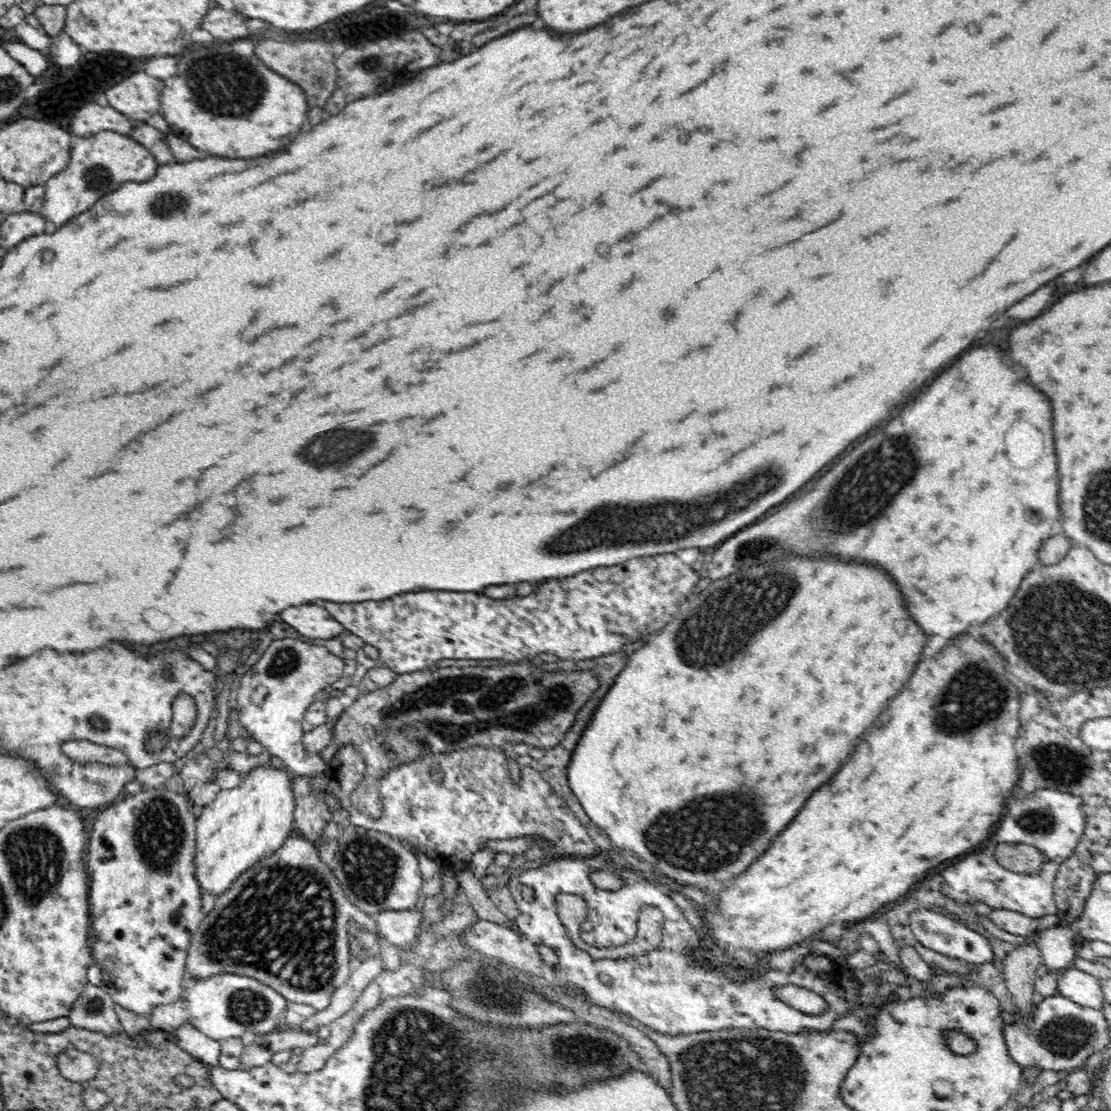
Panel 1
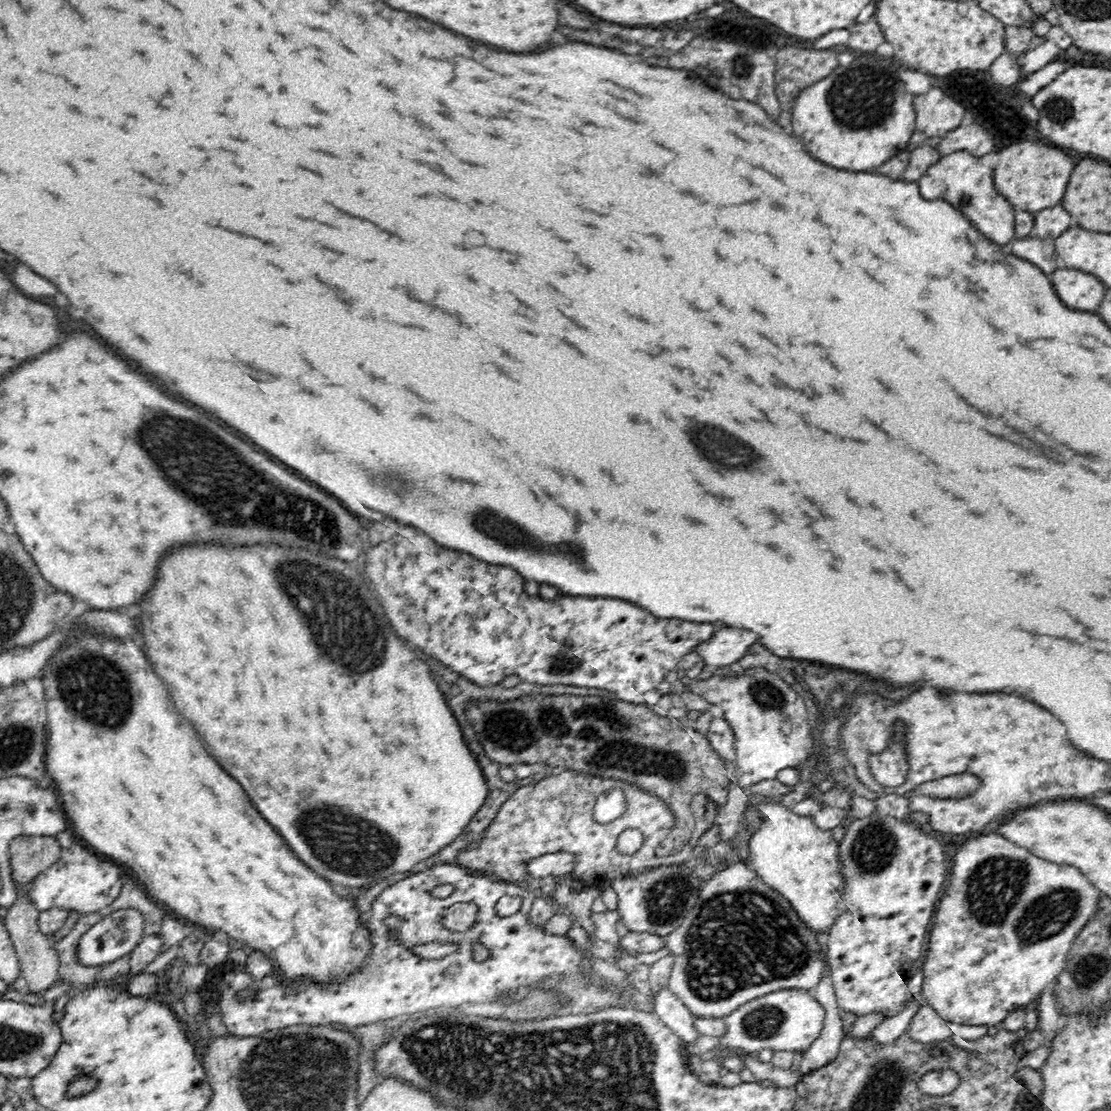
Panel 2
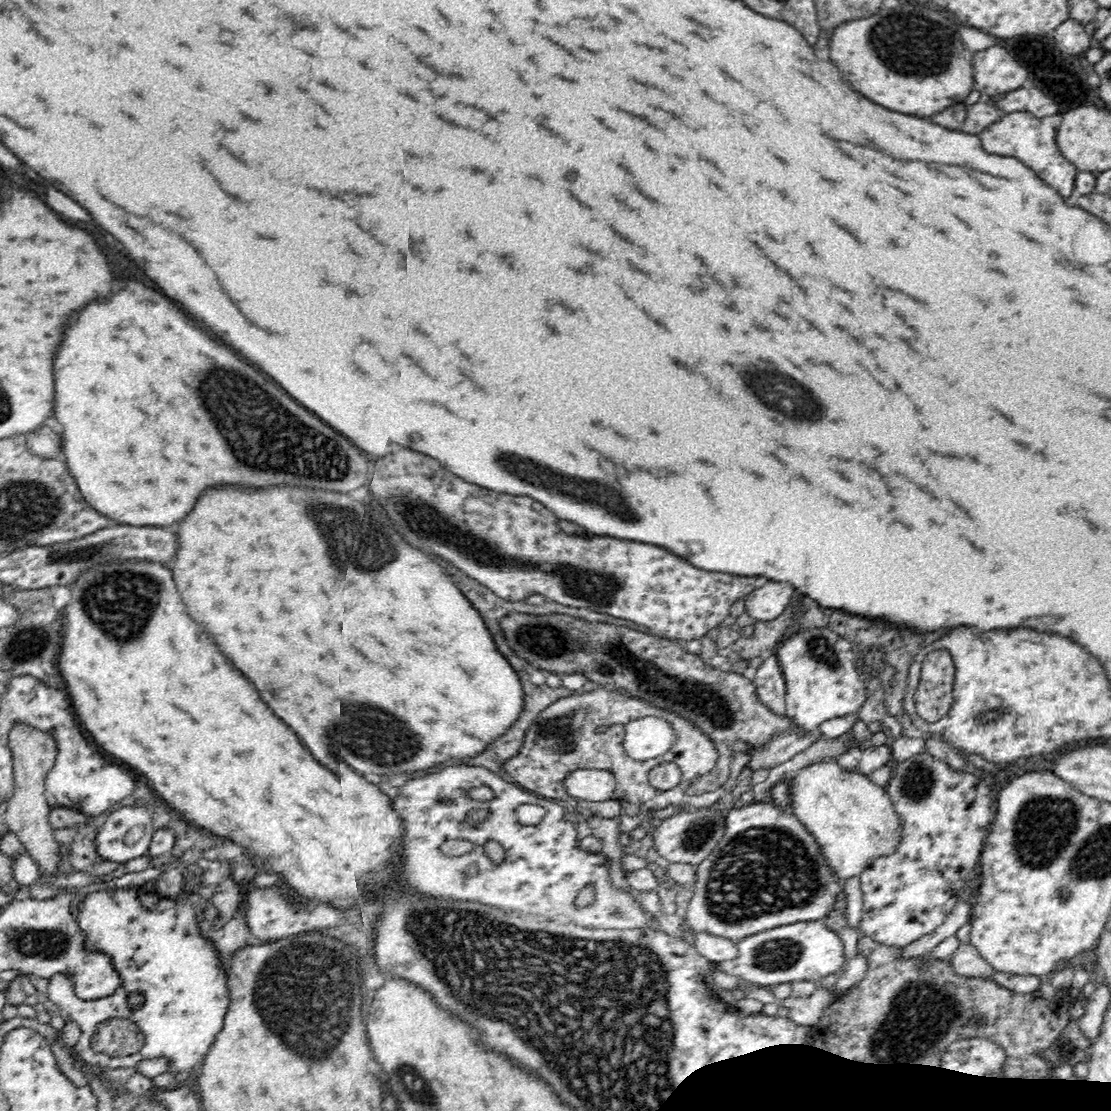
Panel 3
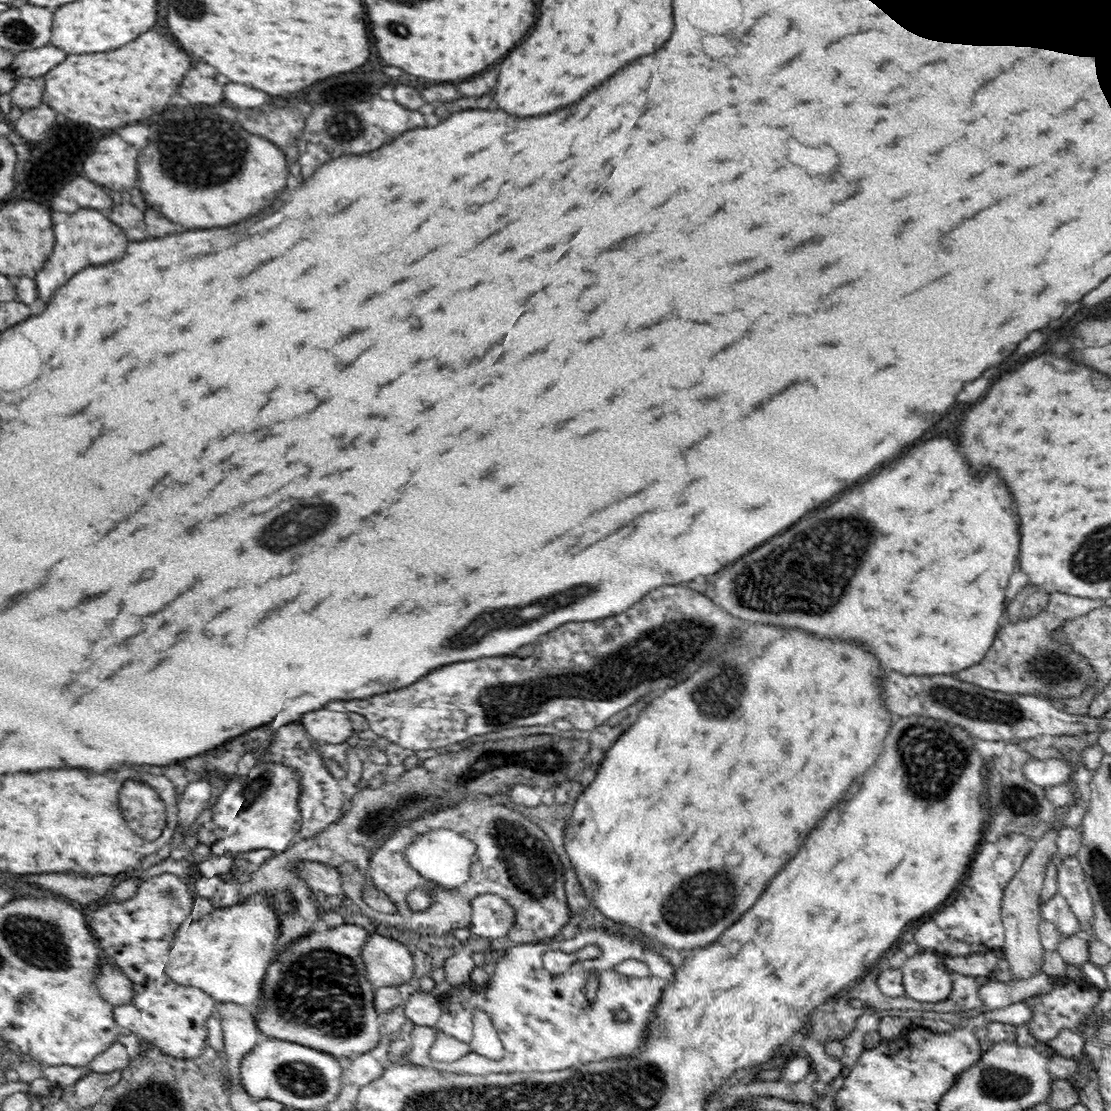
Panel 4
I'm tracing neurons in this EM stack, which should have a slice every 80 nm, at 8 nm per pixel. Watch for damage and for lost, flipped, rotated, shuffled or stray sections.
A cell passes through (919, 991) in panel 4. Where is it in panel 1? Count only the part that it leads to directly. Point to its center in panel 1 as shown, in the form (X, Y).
(936, 932)

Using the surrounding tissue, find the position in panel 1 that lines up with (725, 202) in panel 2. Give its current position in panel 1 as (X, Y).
(371, 201)

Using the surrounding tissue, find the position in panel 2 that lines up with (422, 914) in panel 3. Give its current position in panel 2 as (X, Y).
(409, 1021)

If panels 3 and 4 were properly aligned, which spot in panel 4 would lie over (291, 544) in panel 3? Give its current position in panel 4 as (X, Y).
(790, 674)

